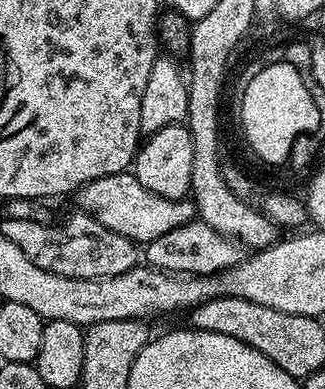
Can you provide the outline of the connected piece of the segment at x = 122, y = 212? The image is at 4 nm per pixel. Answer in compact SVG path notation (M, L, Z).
M131 172L101 176L75 191L73 201L79 205L76 207L82 213L97 220L97 224L109 228L109 232L125 236L136 244L157 240L157 236L165 236L165 232L173 232L173 228L181 228L181 224L189 224L197 218L194 202L187 198L165 200L165 196L149 192L149 188L142 186Z

